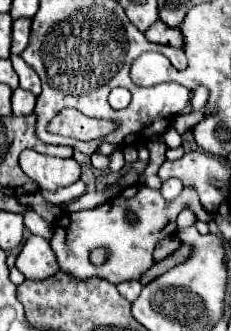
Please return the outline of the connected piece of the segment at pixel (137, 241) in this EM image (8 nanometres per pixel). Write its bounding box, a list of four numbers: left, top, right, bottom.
[50,185,211,285]

